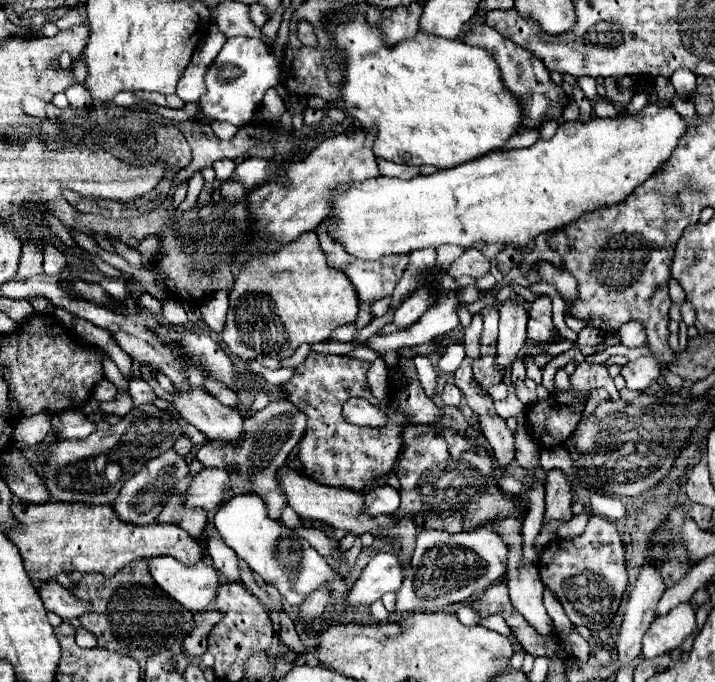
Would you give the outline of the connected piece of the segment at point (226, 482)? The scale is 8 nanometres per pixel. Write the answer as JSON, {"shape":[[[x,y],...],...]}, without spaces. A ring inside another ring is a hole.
{"shape":[[[204,468],[194,476],[194,482],[184,492],[182,500],[190,506],[200,506],[214,510],[224,502],[224,496],[230,492],[230,474],[224,468]]]}

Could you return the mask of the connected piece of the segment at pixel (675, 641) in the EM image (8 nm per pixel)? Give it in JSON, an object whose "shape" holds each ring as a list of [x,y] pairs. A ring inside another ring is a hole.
{"shape":[[[678,604],[666,616],[658,616],[642,640],[644,658],[656,658],[666,650],[676,650],[696,630],[694,608],[690,604]]]}

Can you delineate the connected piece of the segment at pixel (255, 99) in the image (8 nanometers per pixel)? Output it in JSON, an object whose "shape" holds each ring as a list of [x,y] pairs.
{"shape":[[[234,36],[228,38],[220,54],[214,58],[212,66],[206,70],[204,84],[206,94],[200,98],[200,108],[206,116],[214,120],[226,120],[234,126],[244,126],[250,122],[254,110],[260,106],[266,90],[280,82],[280,64],[260,38]]]}

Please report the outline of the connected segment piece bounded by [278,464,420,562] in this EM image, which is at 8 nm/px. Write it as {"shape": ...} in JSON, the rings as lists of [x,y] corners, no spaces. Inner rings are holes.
{"shape":[[[284,464],[278,470],[278,484],[280,484],[280,488],[284,490],[284,494],[288,498],[288,504],[296,510],[296,514],[300,518],[310,520],[310,522],[326,522],[332,528],[344,530],[344,532],[354,532],[354,534],[370,532],[374,536],[384,534],[384,536],[400,538],[400,544],[402,544],[400,548],[402,550],[398,552],[398,556],[400,556],[402,562],[410,562],[412,552],[414,552],[414,544],[416,544],[416,534],[420,532],[420,526],[416,526],[412,518],[396,520],[396,516],[378,516],[378,518],[366,516],[366,512],[362,512],[362,494],[346,490],[346,488],[332,488],[332,486],[318,484],[316,480],[312,480],[310,476],[290,468],[288,464]]]}

